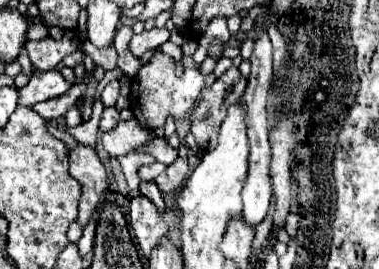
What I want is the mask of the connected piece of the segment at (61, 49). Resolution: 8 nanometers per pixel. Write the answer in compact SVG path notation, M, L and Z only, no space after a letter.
M65 31L65 35L59 41L47 35L41 41L27 41L25 49L35 69L49 71L55 69L67 55L79 49L79 37L71 31Z

